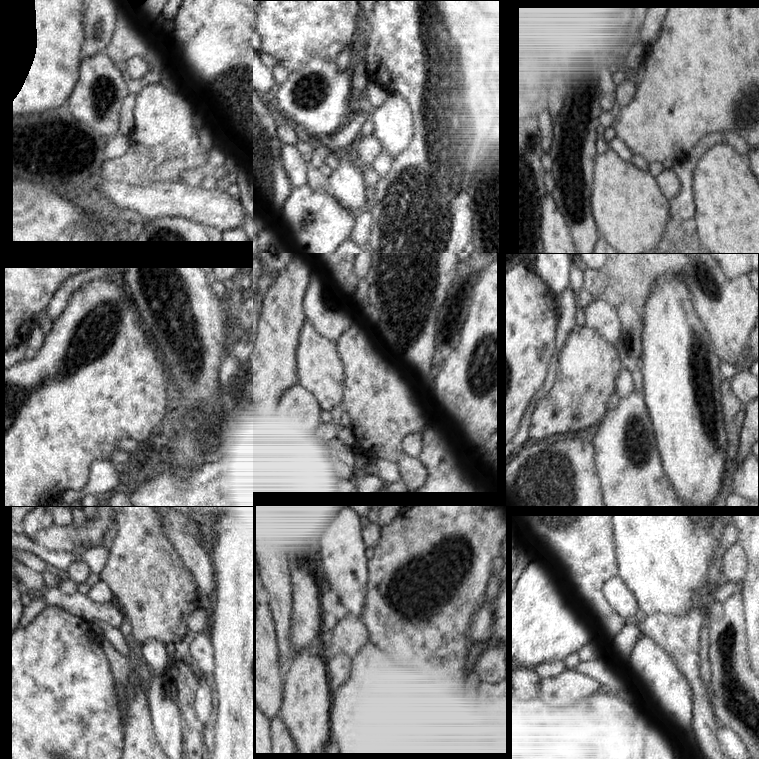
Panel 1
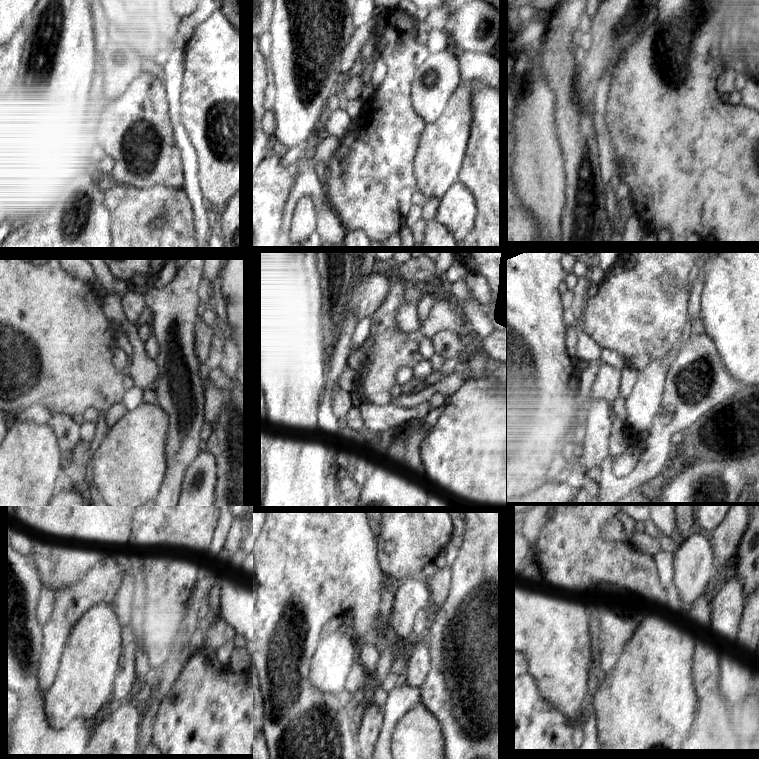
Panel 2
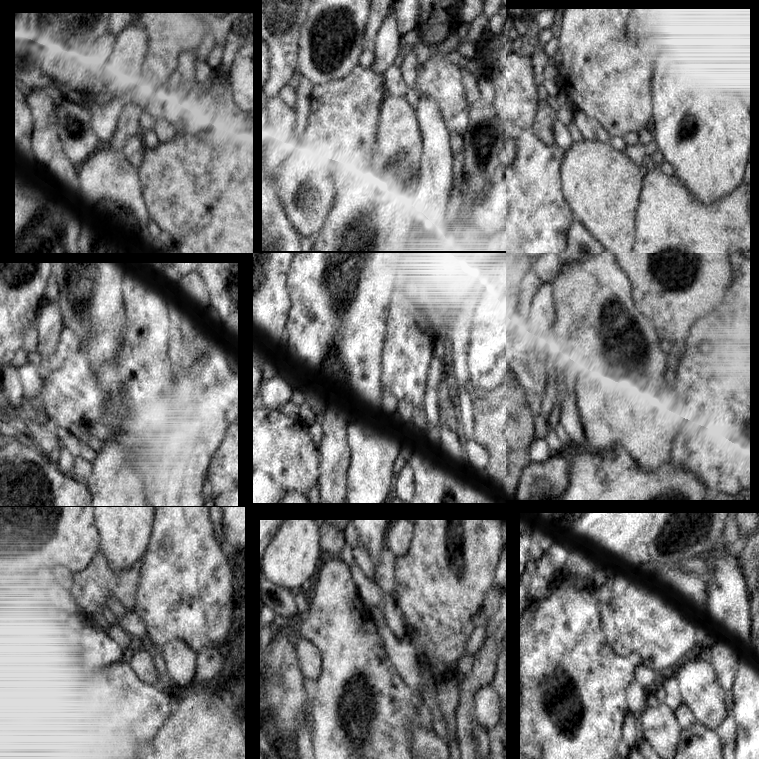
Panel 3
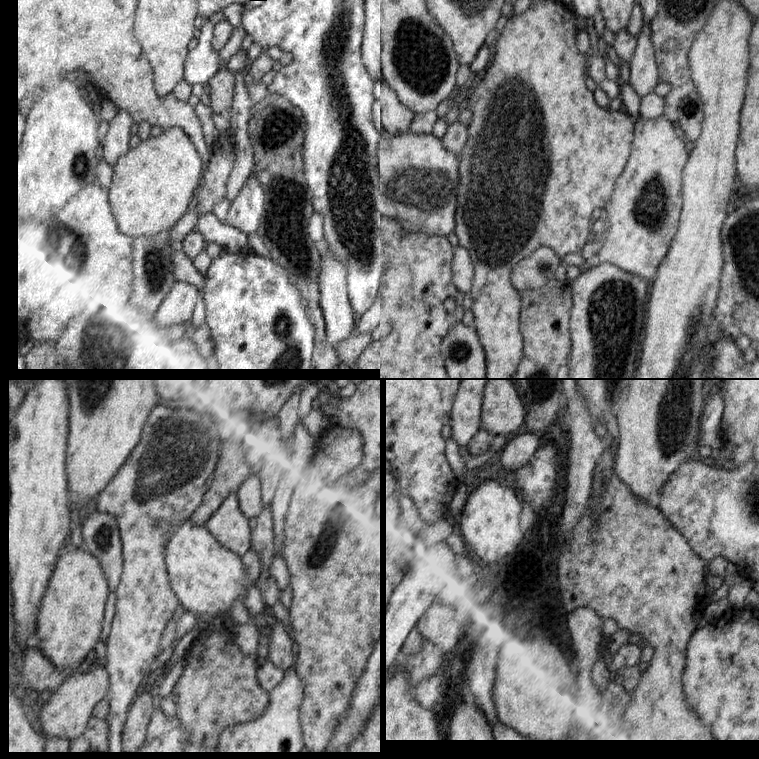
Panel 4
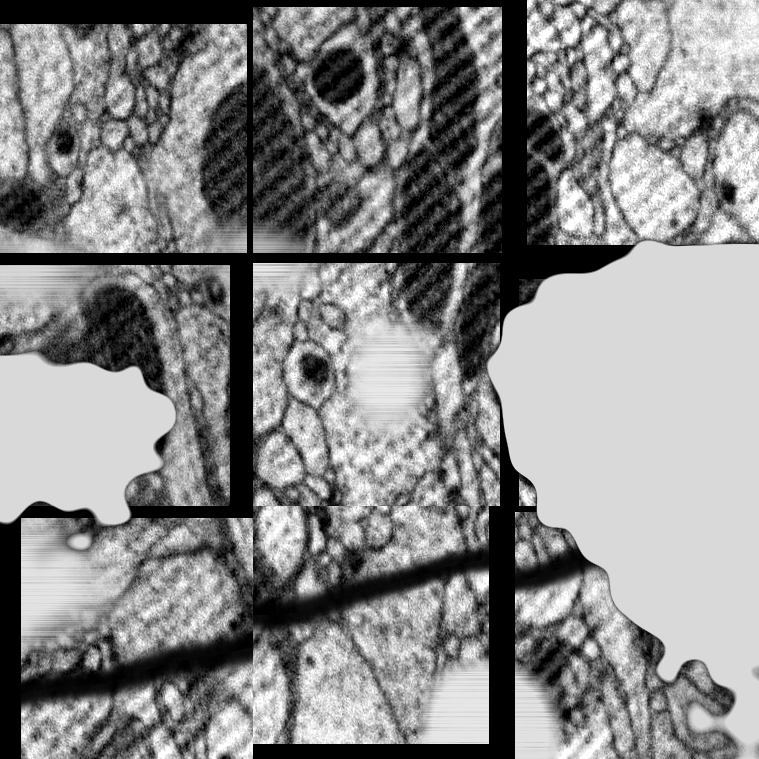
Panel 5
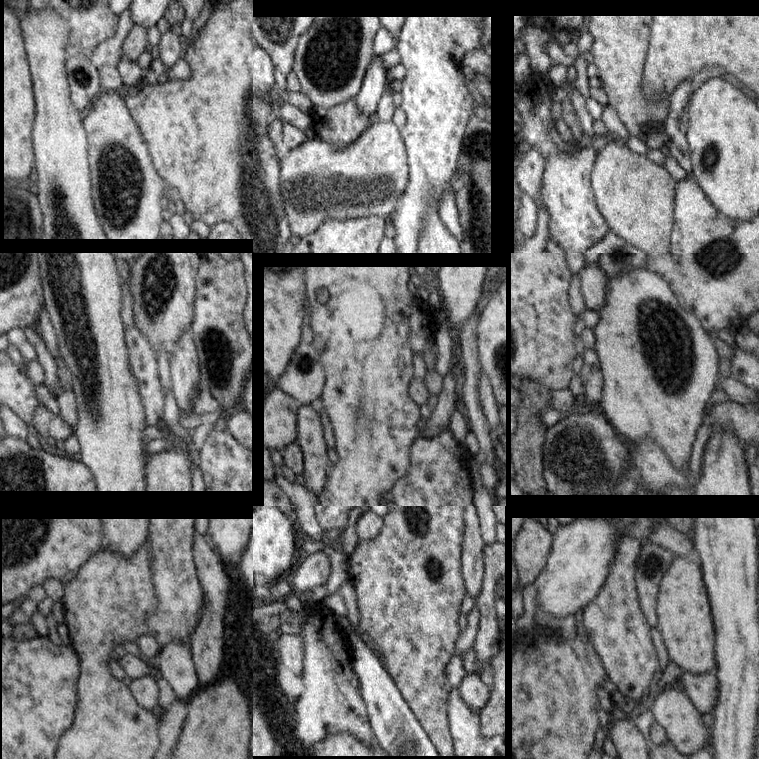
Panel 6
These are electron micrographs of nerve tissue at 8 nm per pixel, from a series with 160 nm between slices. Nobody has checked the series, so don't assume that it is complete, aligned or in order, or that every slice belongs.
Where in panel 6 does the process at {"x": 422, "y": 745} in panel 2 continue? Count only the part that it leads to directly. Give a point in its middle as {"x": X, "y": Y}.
{"x": 318, "y": 183}

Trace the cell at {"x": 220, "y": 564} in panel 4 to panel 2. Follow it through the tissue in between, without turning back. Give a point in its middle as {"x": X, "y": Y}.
{"x": 527, "y": 604}

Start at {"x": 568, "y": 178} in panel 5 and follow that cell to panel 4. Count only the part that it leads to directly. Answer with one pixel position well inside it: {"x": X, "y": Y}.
{"x": 244, "y": 213}

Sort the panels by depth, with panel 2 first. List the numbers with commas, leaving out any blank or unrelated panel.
2, 1, 5, 4, 6, 3

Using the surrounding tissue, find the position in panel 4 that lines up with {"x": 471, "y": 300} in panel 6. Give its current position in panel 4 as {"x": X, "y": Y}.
{"x": 323, "y": 283}

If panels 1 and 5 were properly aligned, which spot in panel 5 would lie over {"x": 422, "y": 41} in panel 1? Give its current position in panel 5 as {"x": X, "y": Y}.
{"x": 435, "y": 44}

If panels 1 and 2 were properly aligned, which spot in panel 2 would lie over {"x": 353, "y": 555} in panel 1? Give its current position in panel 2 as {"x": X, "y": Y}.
{"x": 680, "y": 592}

